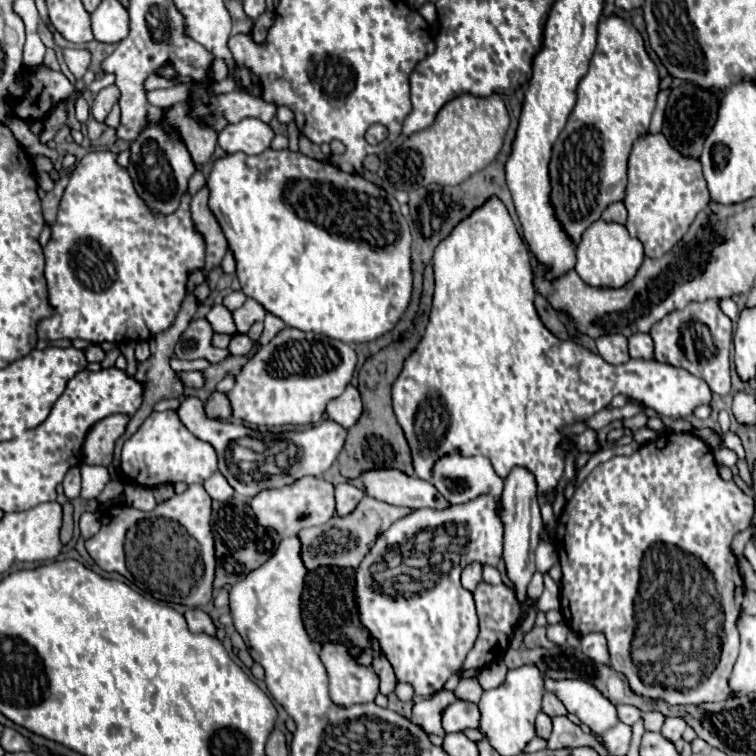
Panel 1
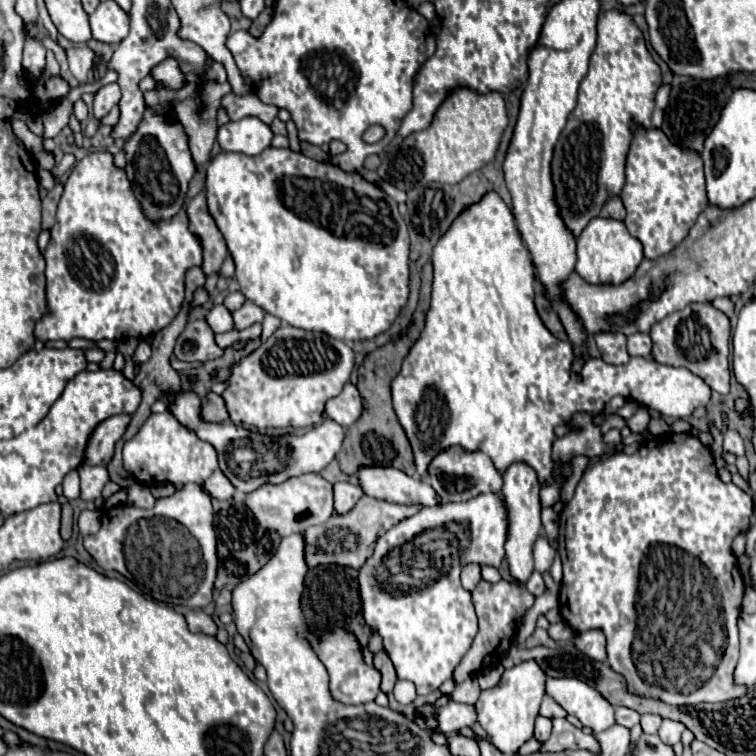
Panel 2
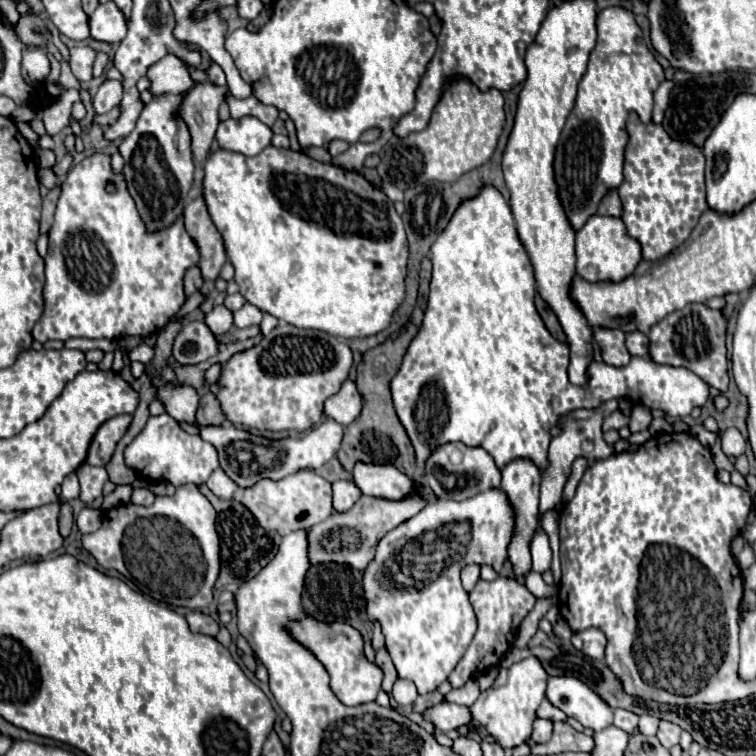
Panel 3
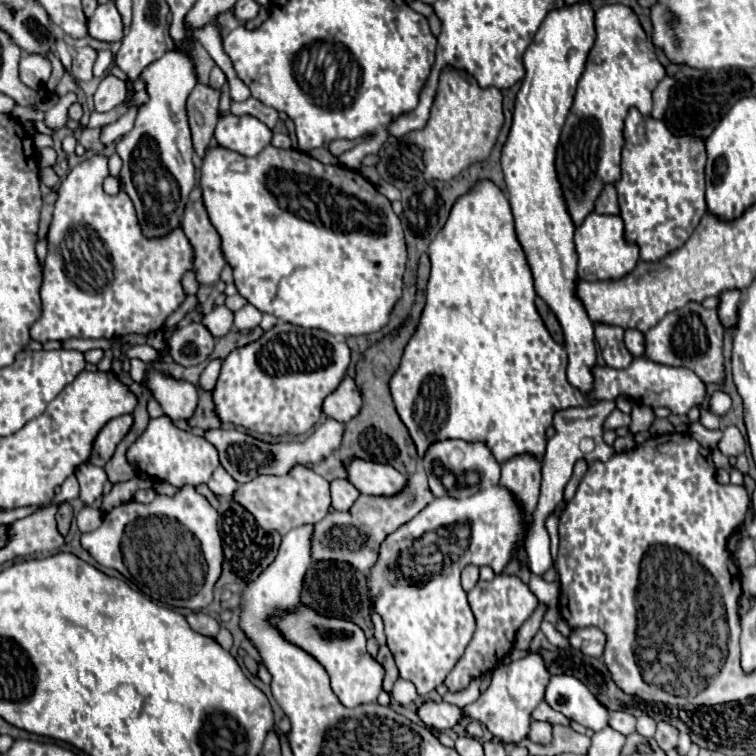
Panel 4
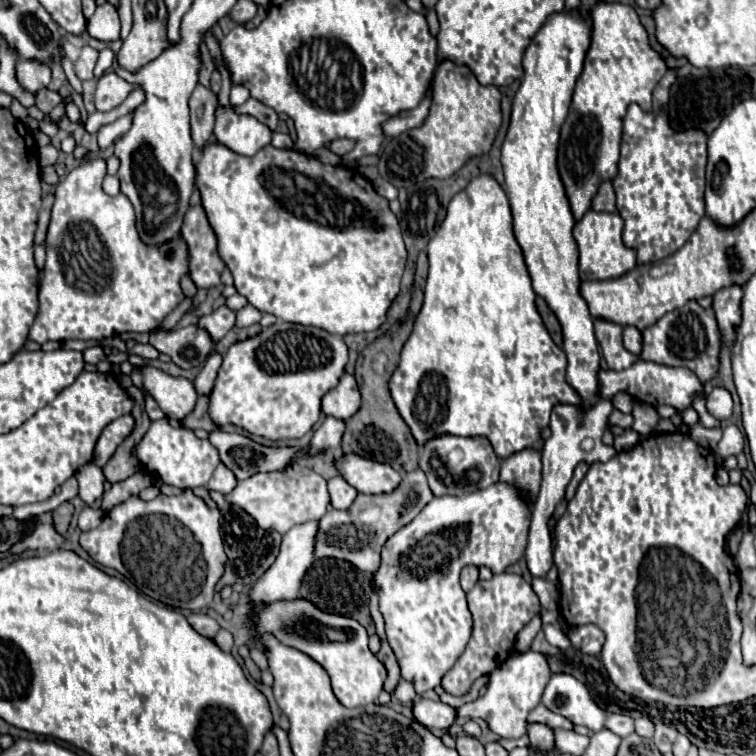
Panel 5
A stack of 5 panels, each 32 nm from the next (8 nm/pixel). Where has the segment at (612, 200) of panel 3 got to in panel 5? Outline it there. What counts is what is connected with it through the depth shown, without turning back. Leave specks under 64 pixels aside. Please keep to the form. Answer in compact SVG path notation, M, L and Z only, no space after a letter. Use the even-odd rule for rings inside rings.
M602 180L598 192L596 192L594 200L592 200L592 208L598 210L598 212L616 212L614 202L616 202L616 196L614 196L612 182L610 180Z

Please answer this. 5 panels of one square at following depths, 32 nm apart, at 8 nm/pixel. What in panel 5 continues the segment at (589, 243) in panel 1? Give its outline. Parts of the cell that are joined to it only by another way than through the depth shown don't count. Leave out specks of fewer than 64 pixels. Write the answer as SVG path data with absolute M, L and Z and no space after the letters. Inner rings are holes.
M588 210L574 226L574 238L580 252L580 278L582 280L608 280L630 272L636 266L636 252L622 242L624 220L616 212Z

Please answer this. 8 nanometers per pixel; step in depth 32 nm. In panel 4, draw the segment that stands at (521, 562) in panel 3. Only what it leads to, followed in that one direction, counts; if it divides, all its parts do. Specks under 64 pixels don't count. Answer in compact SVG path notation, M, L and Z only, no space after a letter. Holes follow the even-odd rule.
M514 456L502 464L502 478L500 484L506 486L516 500L520 502L526 522L532 520L532 512L538 502L540 492L540 460L536 456Z

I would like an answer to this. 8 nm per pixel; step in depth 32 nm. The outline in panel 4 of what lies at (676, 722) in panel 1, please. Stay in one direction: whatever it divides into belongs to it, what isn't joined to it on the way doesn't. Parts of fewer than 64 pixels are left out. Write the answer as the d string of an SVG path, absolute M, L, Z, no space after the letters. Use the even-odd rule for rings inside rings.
M660 722L658 724L658 730L656 730L656 736L654 740L660 744L660 748L664 752L670 752L674 746L676 746L676 740L678 740L678 730L666 722Z

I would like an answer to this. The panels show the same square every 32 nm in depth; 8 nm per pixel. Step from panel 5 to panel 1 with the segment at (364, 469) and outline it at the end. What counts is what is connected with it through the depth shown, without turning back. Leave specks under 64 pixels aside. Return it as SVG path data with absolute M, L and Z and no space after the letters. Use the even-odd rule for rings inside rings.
M380 468L362 472L362 482L366 494L394 504L394 506L408 506L408 508L446 508L448 502L440 496L440 492L426 480L416 476L406 476L394 468Z

